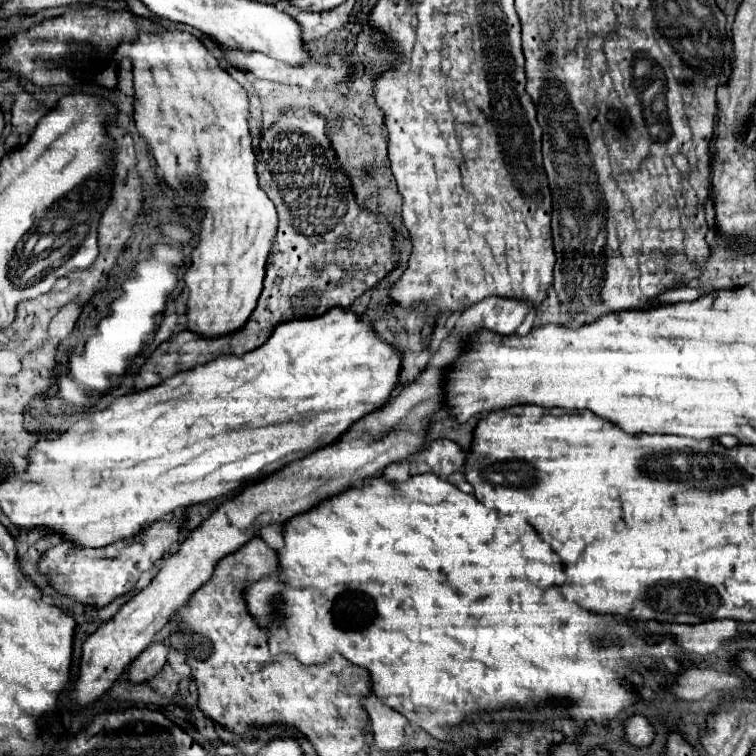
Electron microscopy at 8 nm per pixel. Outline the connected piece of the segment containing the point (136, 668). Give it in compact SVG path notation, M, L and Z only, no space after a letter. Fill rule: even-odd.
M155 643L149 645L137 659L131 661L131 665L127 667L127 681L129 683L145 683L151 677L155 677L161 667L167 661L167 653L169 653L169 645L165 643Z

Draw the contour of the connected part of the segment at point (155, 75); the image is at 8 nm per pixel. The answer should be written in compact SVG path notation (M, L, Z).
M141 33L135 43L121 45L119 53L129 55L133 61L135 123L139 133L147 139L167 185L183 195L187 193L185 187L193 187L195 181L203 183L197 203L201 213L199 243L191 253L191 265L183 277L189 289L187 329L199 337L223 337L223 333L235 333L245 325L257 305L265 277L265 261L277 231L275 205L259 187L255 173L245 89L219 65L203 43L189 33Z

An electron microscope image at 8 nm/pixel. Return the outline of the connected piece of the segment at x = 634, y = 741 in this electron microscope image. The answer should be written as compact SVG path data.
M639 713L625 719L623 731L625 731L625 741L637 749L649 747L653 743L653 737L655 737L655 729L653 729L651 721Z

